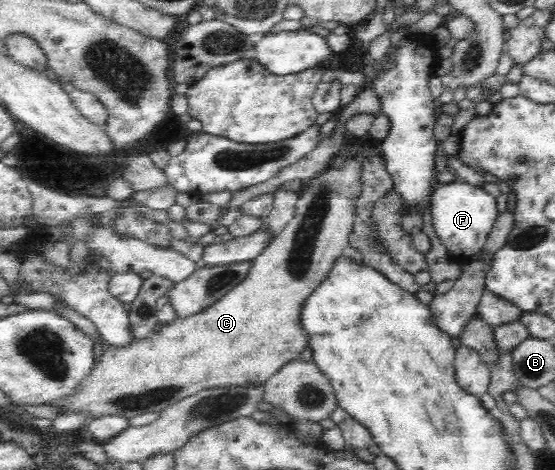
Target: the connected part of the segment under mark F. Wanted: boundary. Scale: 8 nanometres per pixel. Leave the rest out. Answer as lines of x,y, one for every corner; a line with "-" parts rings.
457,179
439,184
430,198
432,226
446,249
457,256
474,256
479,253
499,216
496,198
484,188
472,186

